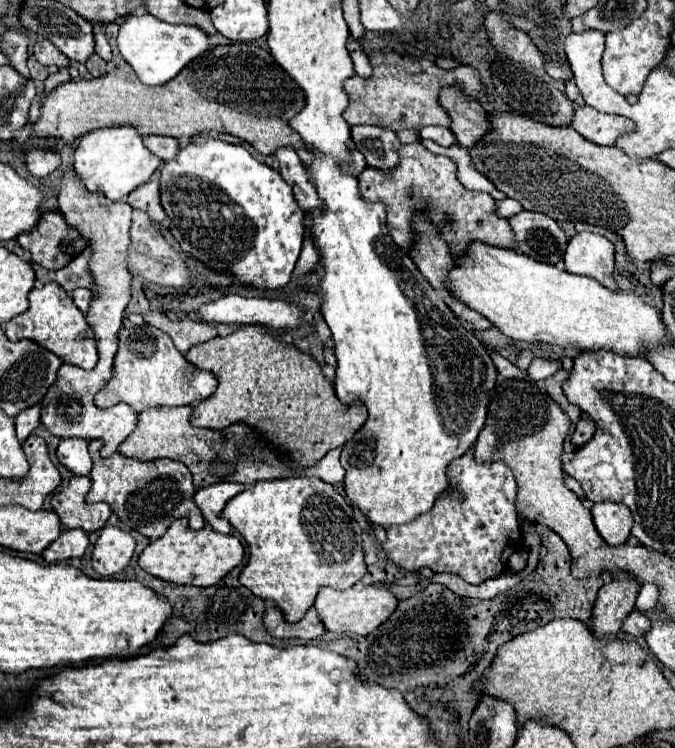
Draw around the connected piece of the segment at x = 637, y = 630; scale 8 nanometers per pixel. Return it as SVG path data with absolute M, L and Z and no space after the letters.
M632 611L632 615L626 617L626 621L622 625L622 631L624 633L630 633L634 637L642 637L642 633L646 633L648 627L650 627L650 619L644 613Z

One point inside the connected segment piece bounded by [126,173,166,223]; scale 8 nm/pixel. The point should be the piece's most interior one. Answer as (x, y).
(146, 198)

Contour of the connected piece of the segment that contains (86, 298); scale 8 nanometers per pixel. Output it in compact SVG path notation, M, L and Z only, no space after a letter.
M74 289L72 291L72 301L74 301L74 305L82 313L86 313L88 311L88 305L90 305L90 289Z

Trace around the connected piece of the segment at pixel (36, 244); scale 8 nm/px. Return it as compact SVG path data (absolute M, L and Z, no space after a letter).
M52 211L44 213L32 231L22 233L16 239L22 249L30 251L32 261L46 269L62 269L86 247L80 233L68 227L60 213Z

